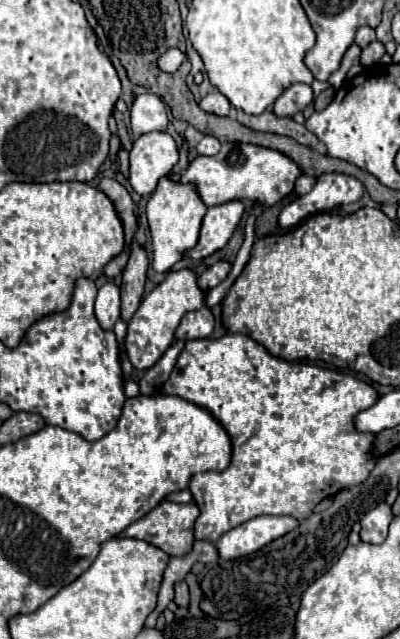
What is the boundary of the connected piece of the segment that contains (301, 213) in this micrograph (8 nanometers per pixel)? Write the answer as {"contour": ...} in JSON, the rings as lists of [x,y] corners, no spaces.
{"contour":[[[322,174],[310,192],[294,198],[282,208],[278,216],[280,228],[288,230],[298,226],[312,214],[328,212],[334,206],[358,202],[362,192],[364,186],[356,178],[350,178],[346,174]]]}

